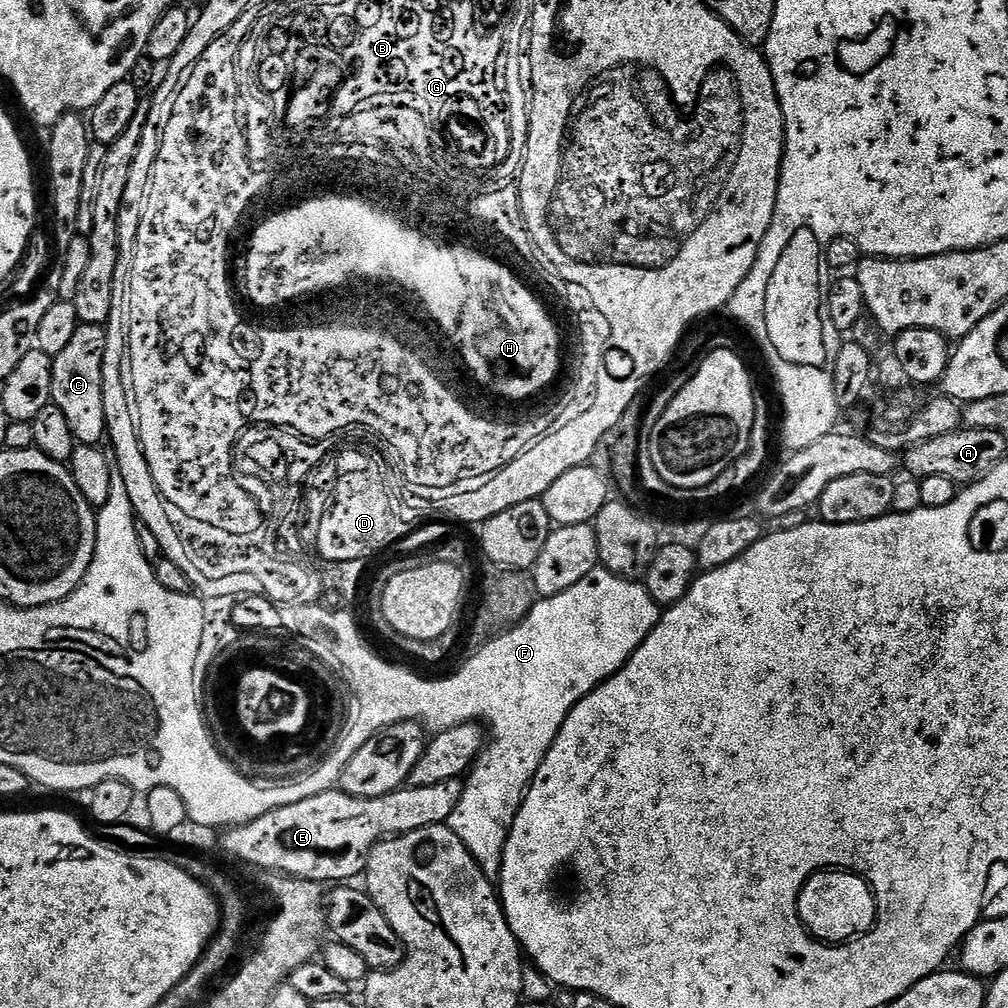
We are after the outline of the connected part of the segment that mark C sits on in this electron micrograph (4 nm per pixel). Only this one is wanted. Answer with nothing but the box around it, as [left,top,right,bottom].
[52,324,106,444]

